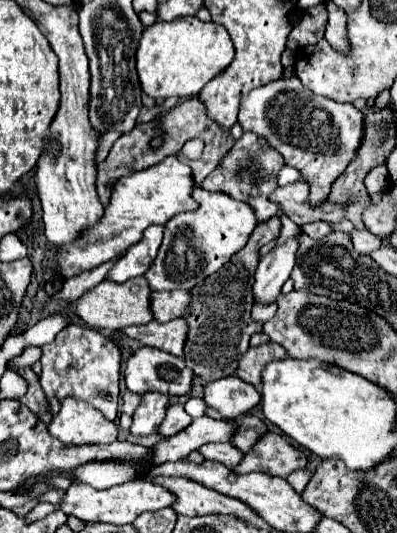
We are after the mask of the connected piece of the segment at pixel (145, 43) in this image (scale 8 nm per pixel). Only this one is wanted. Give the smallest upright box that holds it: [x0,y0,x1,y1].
[136,17,234,99]

